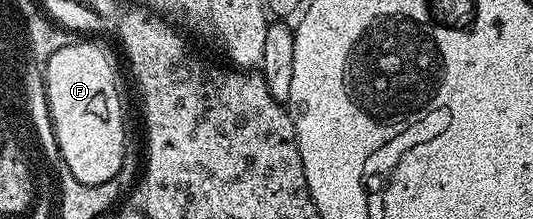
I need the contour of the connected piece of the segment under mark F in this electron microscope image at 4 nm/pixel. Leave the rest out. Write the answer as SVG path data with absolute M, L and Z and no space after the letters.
M77 41L52 54L46 63L47 105L54 137L72 177L84 185L119 178L126 159L126 123L122 120L122 99L114 80L114 67L102 47Z

